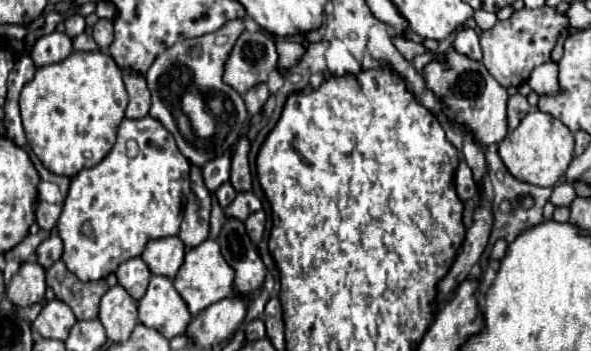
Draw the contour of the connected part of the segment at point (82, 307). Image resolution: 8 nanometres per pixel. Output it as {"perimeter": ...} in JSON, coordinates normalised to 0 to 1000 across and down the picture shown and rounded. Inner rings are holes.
{"perimeter":[[[98,741],[78,769],[78,803],[95,832],[95,849],[112,860],[132,912],[166,906],[169,849],[183,832],[179,798],[135,803],[108,752]]]}

